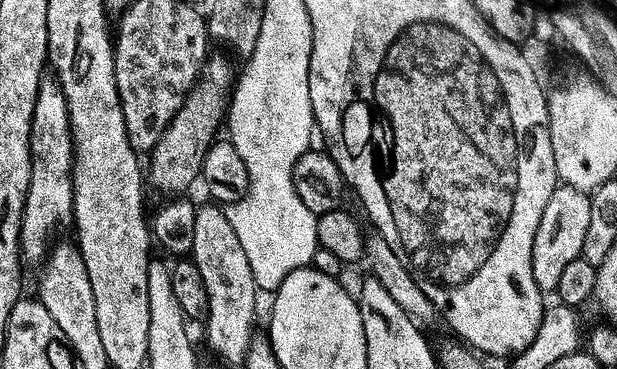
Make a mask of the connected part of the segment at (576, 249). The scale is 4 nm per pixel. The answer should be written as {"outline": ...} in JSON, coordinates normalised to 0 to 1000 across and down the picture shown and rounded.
{"outline":[[[906,501],[898,534],[885,558],[878,604],[872,612],[872,637],[865,656],[865,748],[874,780],[885,797],[903,789],[908,753],[924,710],[945,696],[950,667],[950,634],[956,623],[958,528],[921,501]]]}

